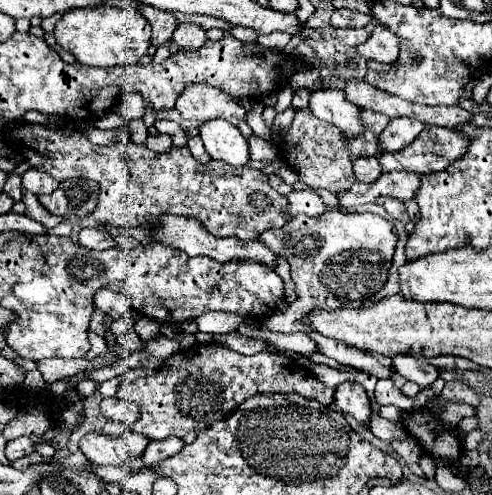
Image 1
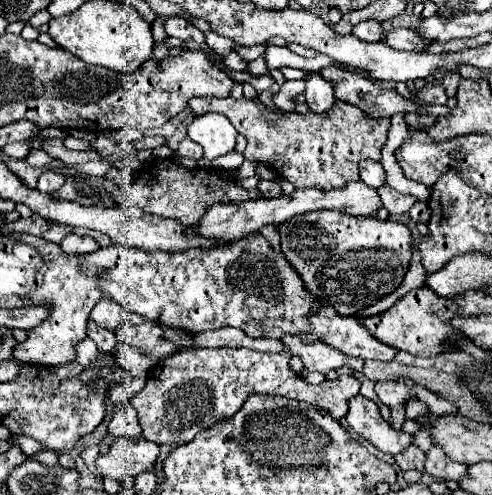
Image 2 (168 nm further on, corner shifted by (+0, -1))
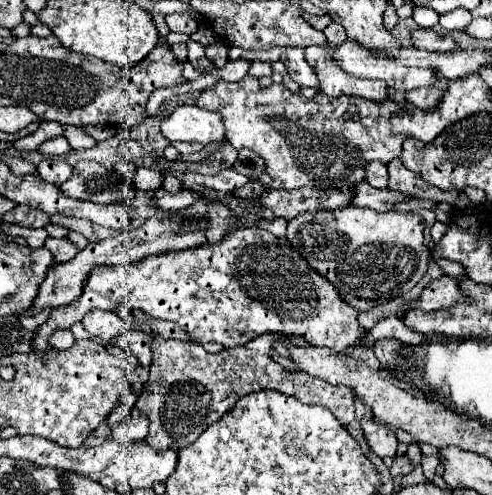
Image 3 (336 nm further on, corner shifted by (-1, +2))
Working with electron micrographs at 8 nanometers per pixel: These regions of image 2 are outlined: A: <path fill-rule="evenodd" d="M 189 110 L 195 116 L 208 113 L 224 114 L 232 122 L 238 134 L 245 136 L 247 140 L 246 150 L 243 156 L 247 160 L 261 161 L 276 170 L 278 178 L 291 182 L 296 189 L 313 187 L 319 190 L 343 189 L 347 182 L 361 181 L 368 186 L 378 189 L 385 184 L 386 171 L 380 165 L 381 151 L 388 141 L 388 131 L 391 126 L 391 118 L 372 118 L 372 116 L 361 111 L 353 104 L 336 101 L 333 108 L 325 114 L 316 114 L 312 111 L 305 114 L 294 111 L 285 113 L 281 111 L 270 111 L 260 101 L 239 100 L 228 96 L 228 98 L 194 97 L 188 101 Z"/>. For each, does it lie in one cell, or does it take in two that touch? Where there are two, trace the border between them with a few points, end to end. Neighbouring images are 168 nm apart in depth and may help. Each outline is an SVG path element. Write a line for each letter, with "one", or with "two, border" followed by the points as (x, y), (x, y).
A: two, border (378, 161), (370, 158), (364, 159), (358, 165), (359, 180)

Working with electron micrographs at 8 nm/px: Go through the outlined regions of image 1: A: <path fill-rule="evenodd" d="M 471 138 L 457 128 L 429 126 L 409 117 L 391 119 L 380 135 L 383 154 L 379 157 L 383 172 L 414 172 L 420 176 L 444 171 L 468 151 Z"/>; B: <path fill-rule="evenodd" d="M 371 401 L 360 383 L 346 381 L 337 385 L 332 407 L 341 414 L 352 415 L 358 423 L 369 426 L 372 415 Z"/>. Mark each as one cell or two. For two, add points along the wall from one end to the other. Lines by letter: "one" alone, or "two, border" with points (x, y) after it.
A: two, border (427, 127), (402, 148), (393, 152), (383, 152)
B: one

